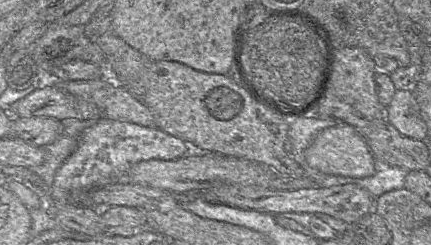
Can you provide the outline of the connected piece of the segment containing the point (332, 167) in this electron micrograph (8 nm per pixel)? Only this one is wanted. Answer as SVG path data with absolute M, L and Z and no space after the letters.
M339 122L322 130L305 151L308 165L322 173L352 178L366 178L375 173L375 157L360 132L353 126Z

